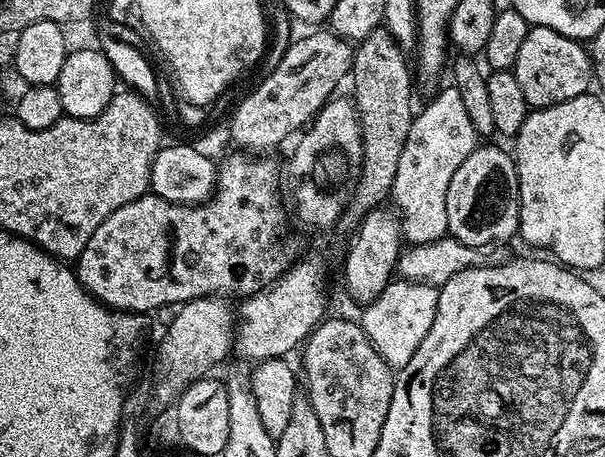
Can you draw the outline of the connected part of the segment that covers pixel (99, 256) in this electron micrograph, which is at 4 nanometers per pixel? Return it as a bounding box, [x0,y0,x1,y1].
[75,151,299,315]

